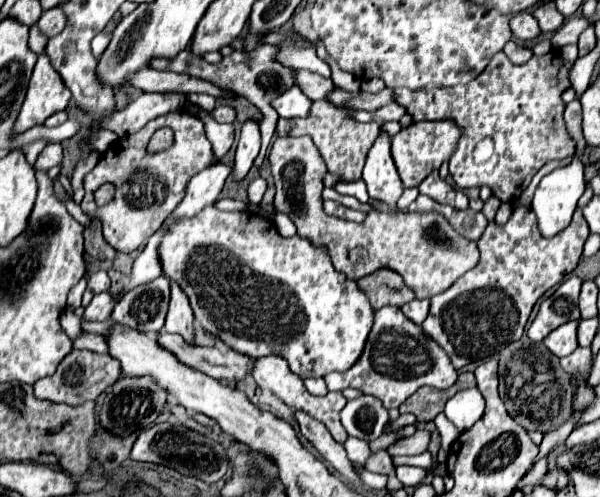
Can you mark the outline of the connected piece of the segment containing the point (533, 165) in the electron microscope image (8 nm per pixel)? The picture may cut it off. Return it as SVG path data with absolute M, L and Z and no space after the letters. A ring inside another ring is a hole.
M558 50L544 56L532 56L526 64L512 64L504 52L492 56L484 74L468 86L454 86L448 90L420 90L420 94L404 88L394 90L394 102L406 108L412 122L422 120L452 120L462 128L462 136L450 156L450 174L460 190L472 186L490 186L494 196L502 202L518 198L532 176L550 160L560 160L576 152L576 142L566 130L562 112L562 92L568 90L570 70L574 62L560 58ZM490 136L494 154L490 160L476 164L472 152L476 144Z

